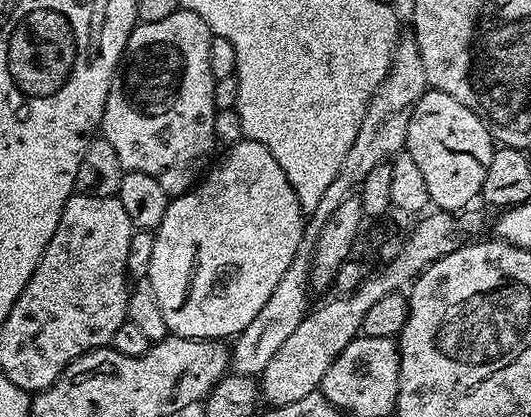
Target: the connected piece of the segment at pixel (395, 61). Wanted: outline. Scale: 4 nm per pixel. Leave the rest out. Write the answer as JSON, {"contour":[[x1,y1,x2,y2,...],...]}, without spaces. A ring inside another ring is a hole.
{"contour":[[412,36,399,37,394,54,390,57,390,70,386,73,386,78,372,96,372,100,364,112,360,132,356,132,356,140,352,144,352,148,348,148,348,156,344,156,332,184,328,184,328,188,324,188,324,196,320,200,320,204,316,204,316,208,309,215,304,226,302,243,292,264,288,264,288,272,284,272,284,276,280,276,280,284,276,284,276,292,272,292,272,296,268,296,268,304,264,304,264,308,260,308,256,320,252,320,252,324,248,324,248,328,244,328,242,333,233,339,233,373,261,375,268,360,272,360,272,356,276,356,280,344,284,344,284,340,288,340,288,336,292,336,292,332,296,332,296,328,306,317,308,307,311,305,310,264,314,257,314,241,320,236,320,230,324,228,324,224,328,224,332,212,336,212,336,208,340,208,340,204,351,201,355,197,364,176,368,176,368,172,372,172,372,168,389,163,394,155,405,147,410,113,414,111,415,104,426,95,427,89,424,60,420,56,420,48,416,44,416,40]]}

